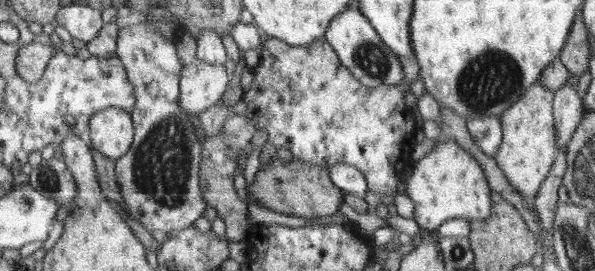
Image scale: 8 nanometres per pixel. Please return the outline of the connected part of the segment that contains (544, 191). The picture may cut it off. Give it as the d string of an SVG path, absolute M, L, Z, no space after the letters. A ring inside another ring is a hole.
M568 147L560 149L557 153L556 162L553 165L552 171L550 171L549 177L545 183L542 184L534 205L538 209L538 217L543 222L543 227L554 234L556 221L558 218L558 191L562 189L562 179L564 179L564 173L566 173L566 167L568 167Z

